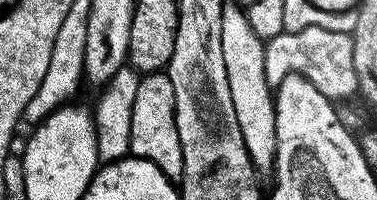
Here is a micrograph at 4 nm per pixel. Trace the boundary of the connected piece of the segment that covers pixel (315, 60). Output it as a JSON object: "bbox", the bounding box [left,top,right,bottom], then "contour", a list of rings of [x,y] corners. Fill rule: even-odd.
{"bbox":[265,28,359,102],"contour":[[[307,28],[303,32],[283,32],[266,41],[267,57],[265,58],[265,74],[267,81],[273,86],[278,86],[292,73],[303,76],[321,94],[325,94],[333,102],[339,102],[346,96],[355,96],[359,91],[357,73],[353,64],[353,48],[355,40],[348,36],[340,43],[336,39],[337,34],[328,28]],[[319,37],[332,40],[329,46],[331,52],[328,56],[325,52],[319,52],[316,44],[312,41]]]}

